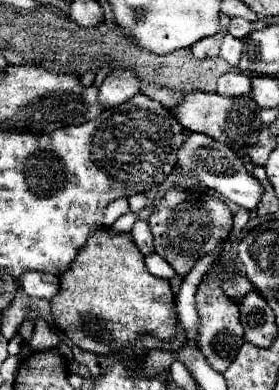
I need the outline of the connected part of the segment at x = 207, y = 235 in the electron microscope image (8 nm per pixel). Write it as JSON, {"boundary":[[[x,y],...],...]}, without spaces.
{"boundary":[[[175,187],[169,189],[153,209],[149,227],[155,237],[155,251],[175,269],[179,277],[185,277],[199,257],[207,255],[229,235],[233,227],[233,213],[213,195],[195,195]]]}

